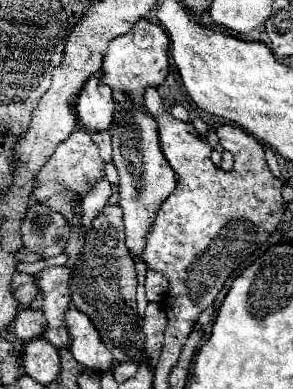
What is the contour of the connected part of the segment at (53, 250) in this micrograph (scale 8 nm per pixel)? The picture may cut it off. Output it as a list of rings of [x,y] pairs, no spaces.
[[[33,205],[27,209],[21,233],[25,249],[29,249],[31,253],[39,253],[47,259],[63,253],[69,239],[69,225],[63,215],[43,205]]]

